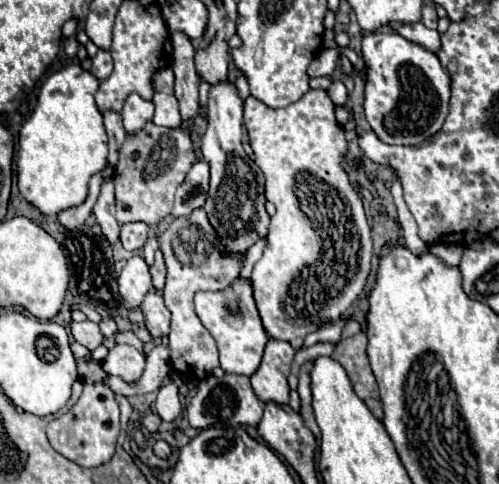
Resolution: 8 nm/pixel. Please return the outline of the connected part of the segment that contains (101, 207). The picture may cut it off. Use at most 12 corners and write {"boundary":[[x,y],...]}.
{"boundary":[[102,169],[102,191],[94,217],[110,243],[118,239],[120,223],[114,217],[114,169]]}

